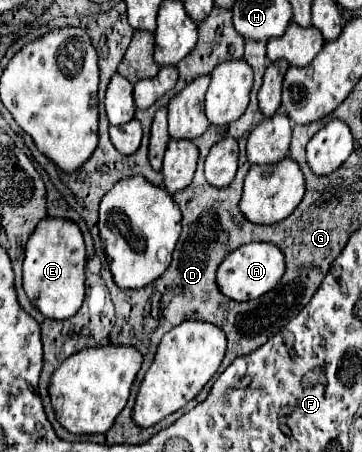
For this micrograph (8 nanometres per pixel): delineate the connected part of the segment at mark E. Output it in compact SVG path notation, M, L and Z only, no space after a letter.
M46 217L34 229L32 237L26 243L24 257L24 291L30 303L50 319L68 319L72 317L84 301L84 267L86 267L86 249L82 231L74 221L60 217Z

